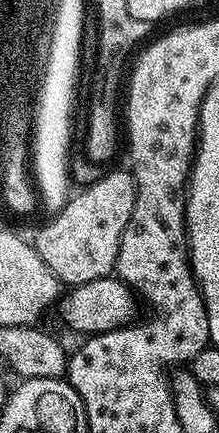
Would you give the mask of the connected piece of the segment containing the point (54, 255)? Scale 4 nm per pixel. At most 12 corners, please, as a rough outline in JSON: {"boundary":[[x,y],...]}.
{"boundary":[[130,171],[80,187],[33,237],[64,285],[112,275]]}

